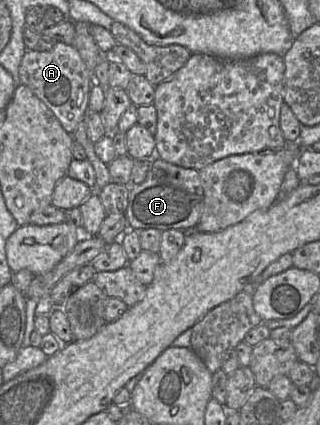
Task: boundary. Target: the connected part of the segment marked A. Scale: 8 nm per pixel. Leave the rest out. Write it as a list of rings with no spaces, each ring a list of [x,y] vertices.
[[[55,43],[49,51],[27,50],[22,58],[20,81],[54,113],[64,130],[73,134],[89,109],[92,73],[72,44]]]

